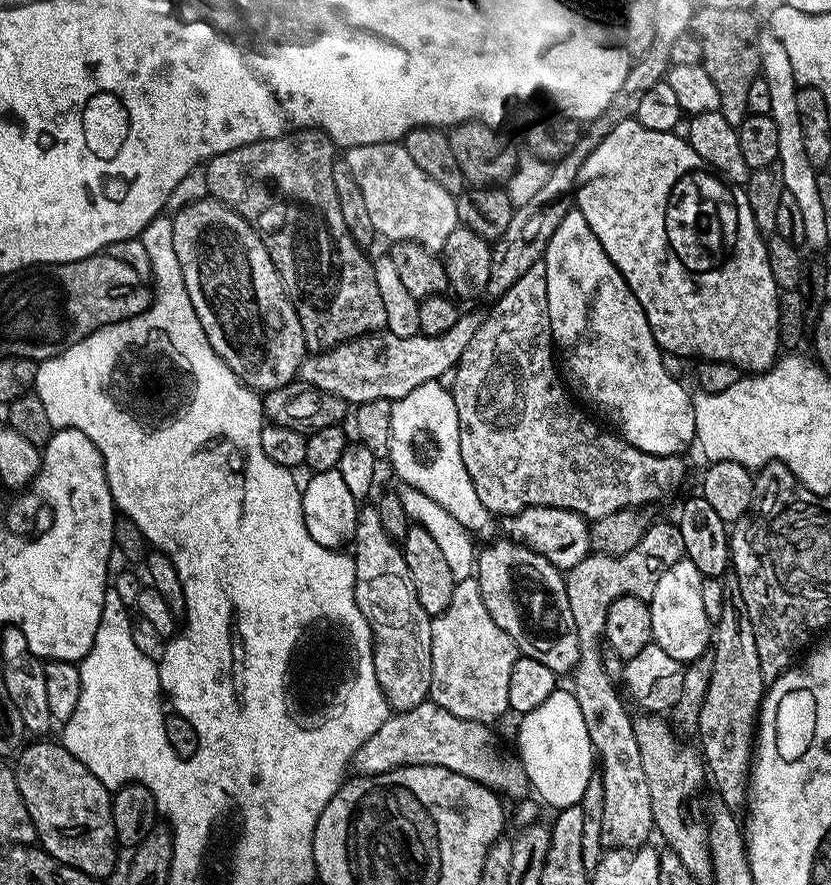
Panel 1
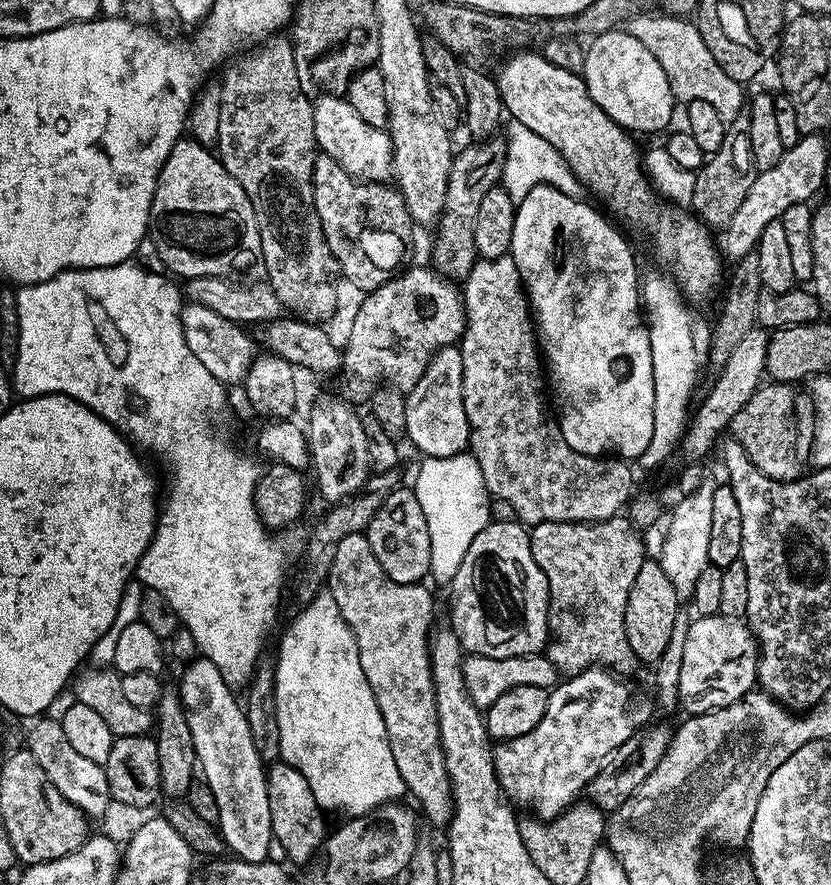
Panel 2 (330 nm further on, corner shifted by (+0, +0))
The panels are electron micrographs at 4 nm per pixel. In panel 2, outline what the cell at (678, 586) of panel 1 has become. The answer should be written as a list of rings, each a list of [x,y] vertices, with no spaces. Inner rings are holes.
[[[705,482],[692,494],[681,495],[672,512],[672,521],[668,524],[668,533],[664,536],[664,545],[660,548],[658,559],[662,570],[670,582],[674,582],[674,590],[682,598],[691,597],[695,583],[701,577],[702,570],[708,565],[710,550],[710,521],[712,520],[714,487]]]

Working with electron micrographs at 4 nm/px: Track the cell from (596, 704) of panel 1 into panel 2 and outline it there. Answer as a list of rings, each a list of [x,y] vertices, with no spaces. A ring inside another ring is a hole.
[[[617,514],[609,518],[609,520],[594,520],[586,524],[571,524],[570,522],[542,522],[541,524],[533,524],[530,528],[530,550],[534,554],[534,562],[538,562],[538,566],[542,570],[542,574],[546,574],[548,579],[548,630],[550,639],[546,645],[546,655],[557,670],[557,673],[563,674],[565,677],[576,676],[580,672],[585,672],[588,668],[603,666],[605,669],[611,670],[616,674],[625,674],[624,672],[632,672],[638,667],[638,661],[634,650],[630,650],[630,642],[626,642],[626,626],[624,619],[626,618],[626,598],[630,598],[630,586],[634,586],[634,577],[638,575],[638,570],[642,570],[642,562],[646,559],[644,552],[644,540],[641,529],[637,528],[627,515]]]

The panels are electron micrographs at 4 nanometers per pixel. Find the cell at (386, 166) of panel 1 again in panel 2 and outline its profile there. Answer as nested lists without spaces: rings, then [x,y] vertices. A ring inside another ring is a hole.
[[[324,94],[313,103],[314,134],[317,149],[323,155],[334,158],[342,170],[346,170],[357,180],[384,182],[392,176],[392,140],[387,131],[362,122],[358,110],[350,106],[347,98],[336,94]]]

